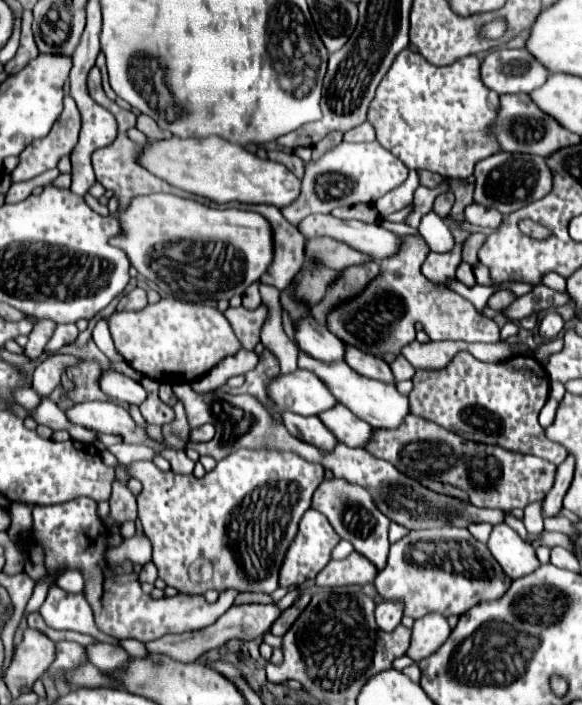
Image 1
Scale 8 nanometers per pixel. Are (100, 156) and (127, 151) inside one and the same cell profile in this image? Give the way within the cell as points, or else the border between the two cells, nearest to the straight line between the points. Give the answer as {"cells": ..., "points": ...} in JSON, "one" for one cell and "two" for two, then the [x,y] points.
{"cells":"one","points":[[113,154]]}

